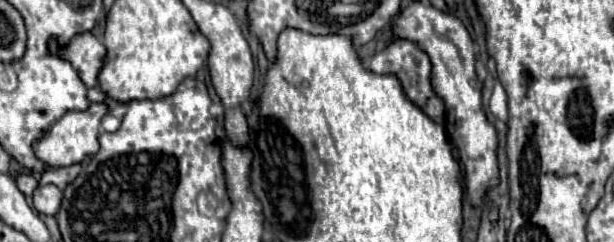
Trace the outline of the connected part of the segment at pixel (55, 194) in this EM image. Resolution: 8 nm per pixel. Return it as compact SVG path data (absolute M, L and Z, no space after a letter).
M45 185L45 187L37 187L33 191L33 207L43 213L43 215L57 215L59 205L61 205L61 189L53 187L53 185Z

